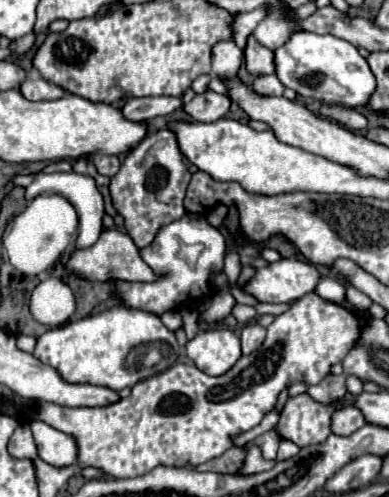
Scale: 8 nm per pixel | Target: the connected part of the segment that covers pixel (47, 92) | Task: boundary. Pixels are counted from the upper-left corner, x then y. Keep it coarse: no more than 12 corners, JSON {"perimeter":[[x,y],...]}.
{"perimeter":[[27,79],[21,95],[29,101],[59,99],[63,89],[45,79]]}

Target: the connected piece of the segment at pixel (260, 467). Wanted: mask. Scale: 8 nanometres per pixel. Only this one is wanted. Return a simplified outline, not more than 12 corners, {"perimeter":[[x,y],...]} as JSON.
{"perimeter":[[253,445],[247,451],[243,467],[237,475],[255,475],[269,471],[261,449]]}

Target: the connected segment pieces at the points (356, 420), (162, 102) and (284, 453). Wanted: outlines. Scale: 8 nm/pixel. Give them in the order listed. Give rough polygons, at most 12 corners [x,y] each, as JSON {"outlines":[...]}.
{"outlines":[[[343,407],[333,413],[331,431],[351,435],[365,425],[357,407]],[[179,97],[129,99],[121,113],[129,121],[169,115]],[[281,441],[277,461],[291,459],[299,453],[299,447],[291,441]]]}

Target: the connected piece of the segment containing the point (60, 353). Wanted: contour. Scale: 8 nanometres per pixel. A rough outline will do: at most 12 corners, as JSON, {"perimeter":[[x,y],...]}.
{"perimeter":[[125,305],[69,321],[33,355],[69,383],[113,391],[159,373],[125,369],[129,351],[173,331]]}

